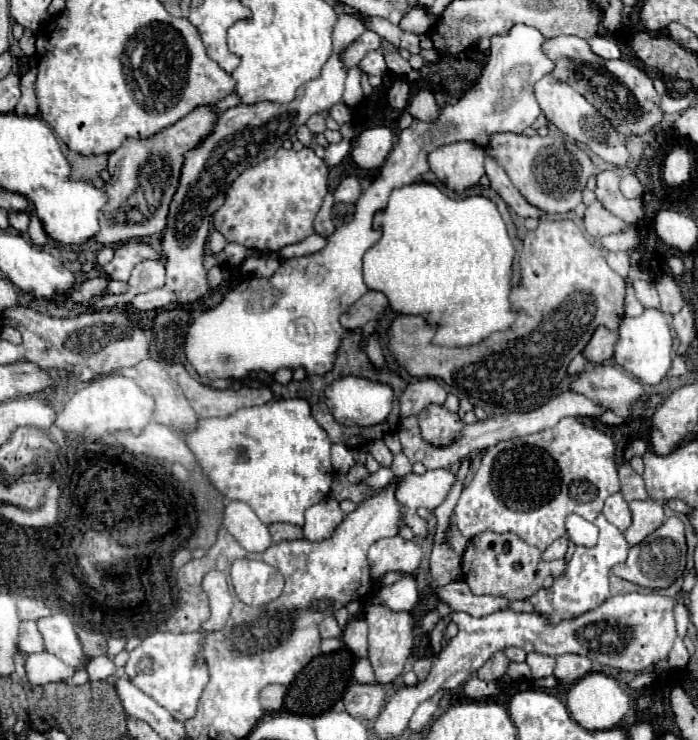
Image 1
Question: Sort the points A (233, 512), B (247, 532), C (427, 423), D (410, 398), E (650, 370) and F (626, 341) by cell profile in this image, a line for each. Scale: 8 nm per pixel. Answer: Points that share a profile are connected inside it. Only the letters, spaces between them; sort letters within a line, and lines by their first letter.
A B
C
D
E F

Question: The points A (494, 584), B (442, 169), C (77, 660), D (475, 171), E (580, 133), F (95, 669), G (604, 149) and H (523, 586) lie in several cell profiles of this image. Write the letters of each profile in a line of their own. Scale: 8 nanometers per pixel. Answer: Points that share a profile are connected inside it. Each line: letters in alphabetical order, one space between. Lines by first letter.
A H
B D
C
E G
F

